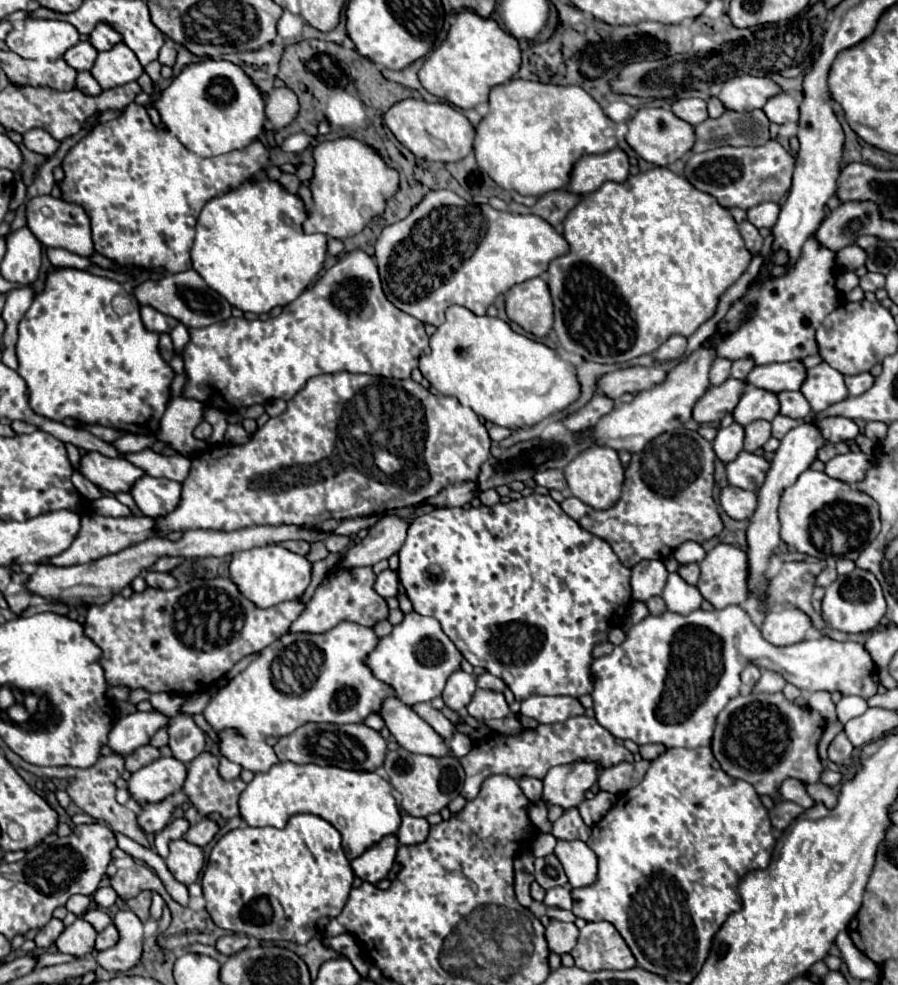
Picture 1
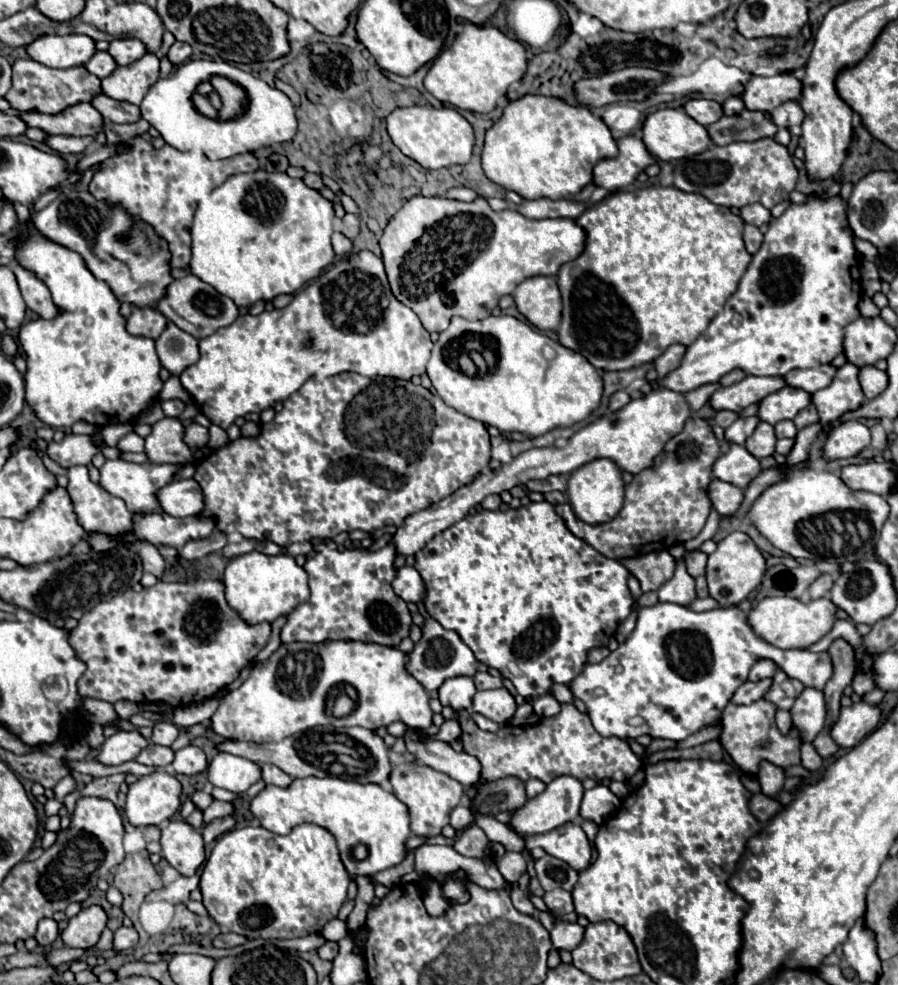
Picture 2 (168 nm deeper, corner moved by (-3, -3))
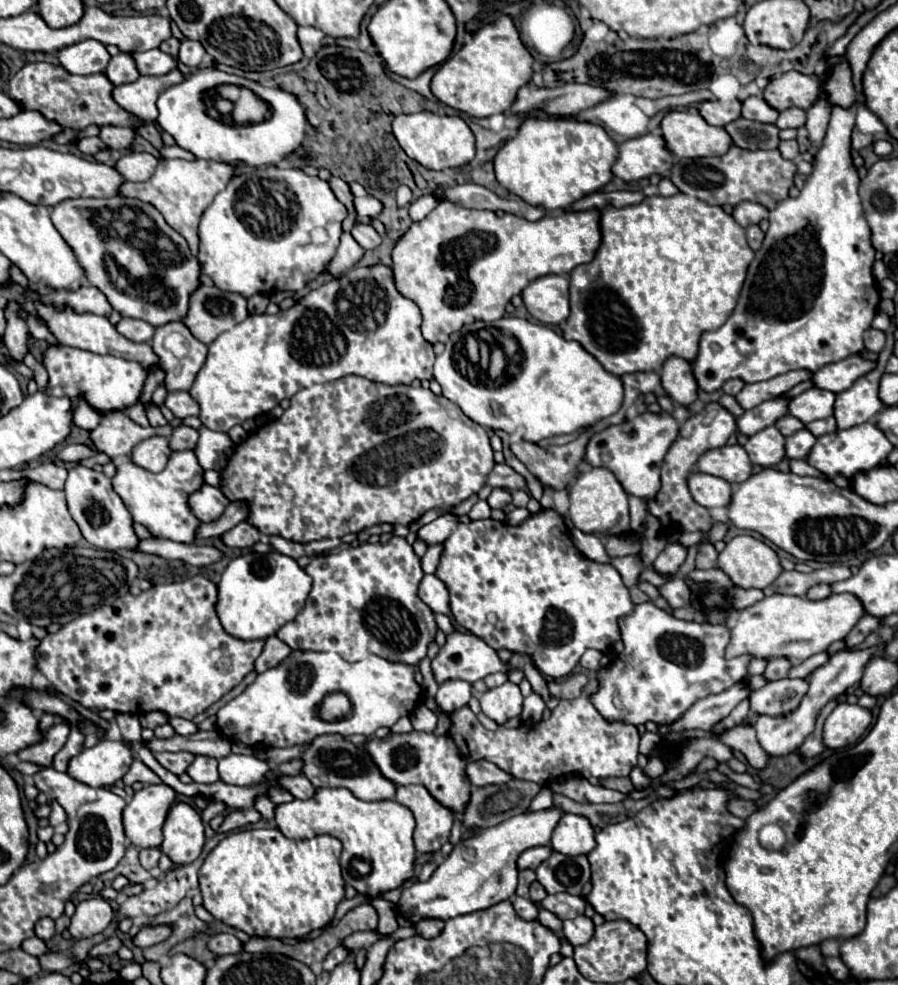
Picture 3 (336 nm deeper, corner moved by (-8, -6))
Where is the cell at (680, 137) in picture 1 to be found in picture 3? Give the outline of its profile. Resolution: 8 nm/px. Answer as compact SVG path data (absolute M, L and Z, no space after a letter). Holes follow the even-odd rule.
M669 111L661 121L661 133L677 157L725 155L733 145L723 127L709 125L697 111Z

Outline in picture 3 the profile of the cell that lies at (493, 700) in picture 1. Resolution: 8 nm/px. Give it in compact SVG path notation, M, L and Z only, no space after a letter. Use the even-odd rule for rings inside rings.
M511 681L489 689L481 695L481 709L483 713L493 719L495 723L503 725L507 719L521 715L521 705L523 705L523 695L519 691L519 687Z

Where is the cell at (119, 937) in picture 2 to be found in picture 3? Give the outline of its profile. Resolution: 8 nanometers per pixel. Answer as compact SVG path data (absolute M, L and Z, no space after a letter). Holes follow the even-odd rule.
M145 925L141 931L139 931L139 935L135 935L133 937L133 943L137 945L137 947L151 947L151 945L155 945L155 943L161 943L161 941L165 941L169 935L173 933L173 927L171 925Z

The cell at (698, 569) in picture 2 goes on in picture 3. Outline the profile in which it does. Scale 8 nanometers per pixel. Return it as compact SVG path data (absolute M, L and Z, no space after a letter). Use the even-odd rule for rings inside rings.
M699 543L695 567L697 569L713 569L713 567L717 567L717 555L719 553L715 551L713 543Z

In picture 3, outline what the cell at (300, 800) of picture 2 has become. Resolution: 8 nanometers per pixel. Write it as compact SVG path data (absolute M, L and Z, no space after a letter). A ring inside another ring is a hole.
M319 789L313 799L307 799L307 801L295 799L291 803L279 805L275 811L275 823L281 829L281 833L289 839L309 839L309 837L317 837L317 835L337 837L343 843L341 873L343 873L345 885L351 885L353 889L357 889L359 895L379 897L387 891L399 889L405 881L409 881L413 877L415 819L413 819L413 813L407 807L401 807L397 801L367 803L367 801L357 799L351 791L345 791L345 789Z

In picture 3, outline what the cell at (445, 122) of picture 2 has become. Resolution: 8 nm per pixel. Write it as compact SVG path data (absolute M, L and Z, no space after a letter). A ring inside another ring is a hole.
M429 111L411 113L411 115L397 115L393 119L393 135L401 143L401 149L421 163L427 169L453 169L463 167L475 157L475 137L469 125L461 117L441 117Z

